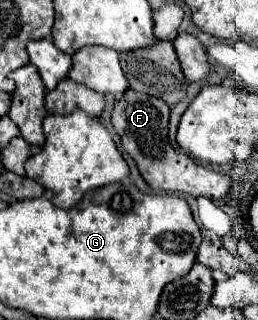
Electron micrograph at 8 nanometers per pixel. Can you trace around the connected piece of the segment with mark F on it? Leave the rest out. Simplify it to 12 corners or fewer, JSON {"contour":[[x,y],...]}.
{"contour":[[133,89],[111,123],[155,191],[213,201],[233,179],[177,153],[169,105]]}

